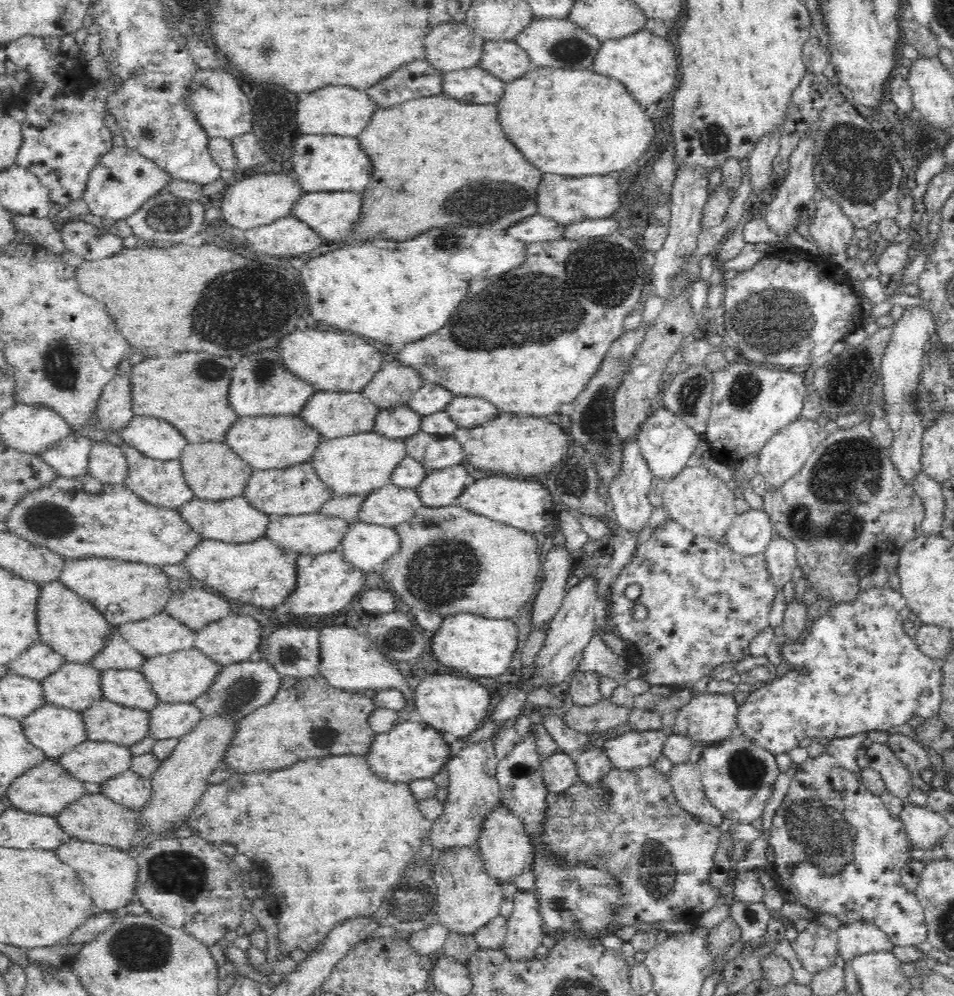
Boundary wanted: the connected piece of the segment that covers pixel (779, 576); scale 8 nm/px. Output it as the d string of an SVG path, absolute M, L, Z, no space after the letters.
M774 530L763 553L772 585L774 585L776 591L782 591L784 586L790 580L792 581L792 574L796 570L797 548L795 544L782 538L778 531Z

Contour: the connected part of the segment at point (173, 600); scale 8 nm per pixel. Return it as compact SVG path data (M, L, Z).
M198 583L182 592L172 591L165 611L187 624L192 631L198 631L232 614L228 599Z

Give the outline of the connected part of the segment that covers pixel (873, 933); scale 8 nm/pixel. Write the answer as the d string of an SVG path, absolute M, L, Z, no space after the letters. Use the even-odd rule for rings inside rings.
M871 923L844 924L836 931L840 956L848 962L868 952L890 951L895 945L883 930Z

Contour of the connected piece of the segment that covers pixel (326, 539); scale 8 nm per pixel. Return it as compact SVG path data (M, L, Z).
M312 513L303 515L275 515L271 516L267 537L274 544L280 545L288 551L300 552L301 555L320 555L325 552L337 550L348 534L348 528L352 522L344 517Z

